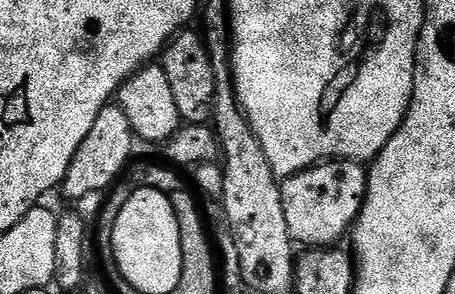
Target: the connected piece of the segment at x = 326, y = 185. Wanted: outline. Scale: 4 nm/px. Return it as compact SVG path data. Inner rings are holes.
M329 160L286 177L281 184L281 206L285 206L285 222L289 222L292 241L299 246L318 246L320 249L338 245L339 239L346 232L348 235L355 221L359 219L363 199L367 196L367 173L368 169L362 163L353 160Z

